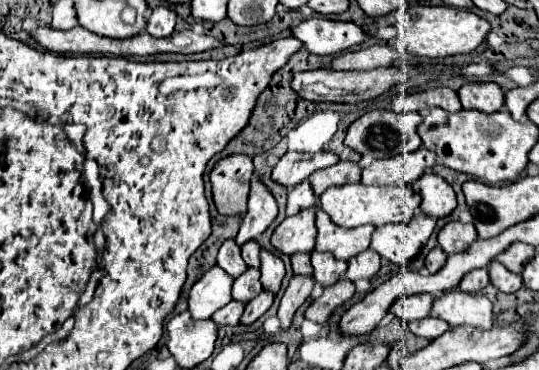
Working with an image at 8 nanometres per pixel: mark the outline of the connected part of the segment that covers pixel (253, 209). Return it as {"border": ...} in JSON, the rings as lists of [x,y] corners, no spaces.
{"border":[[[258,177],[252,179],[252,191],[248,199],[248,213],[242,219],[240,231],[236,235],[236,243],[242,247],[248,241],[254,241],[260,233],[268,229],[268,225],[276,219],[278,205],[270,191],[260,183]]]}

